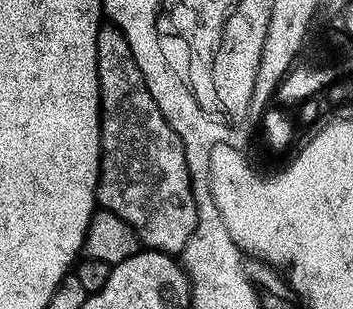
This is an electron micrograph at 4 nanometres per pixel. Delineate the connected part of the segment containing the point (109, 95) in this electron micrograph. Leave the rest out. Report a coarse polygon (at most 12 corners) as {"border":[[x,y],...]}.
{"border":[[97,36],[97,199],[184,254],[197,198],[127,39]]}

